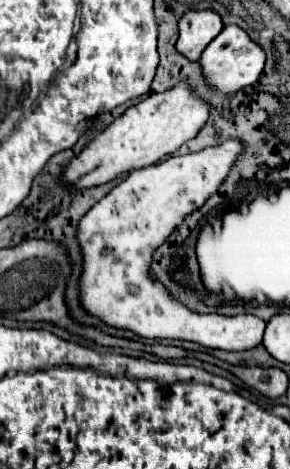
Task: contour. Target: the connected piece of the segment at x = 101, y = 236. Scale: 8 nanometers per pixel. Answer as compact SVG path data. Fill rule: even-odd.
M229 138L219 146L209 146L185 156L171 156L161 164L135 170L101 198L79 222L79 242L85 262L79 282L83 306L109 326L133 330L145 338L179 338L221 350L259 346L267 326L265 320L253 314L239 314L235 318L199 314L175 300L151 274L155 250L167 242L189 214L219 192L231 166L235 166L243 154L243 142Z

